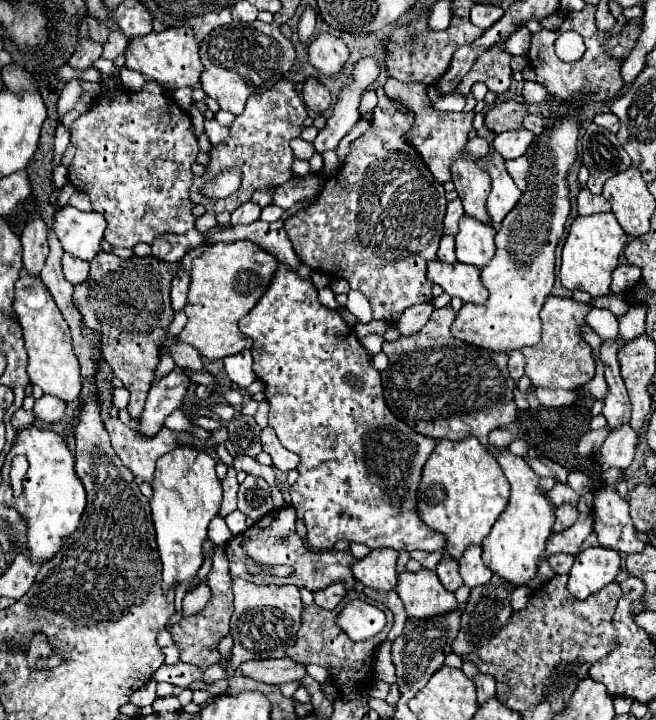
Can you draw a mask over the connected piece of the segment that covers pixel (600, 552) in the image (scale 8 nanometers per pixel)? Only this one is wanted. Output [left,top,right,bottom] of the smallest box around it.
[567,547,621,599]

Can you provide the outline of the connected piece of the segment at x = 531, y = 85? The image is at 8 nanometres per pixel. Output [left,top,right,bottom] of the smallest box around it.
[523,81,547,103]

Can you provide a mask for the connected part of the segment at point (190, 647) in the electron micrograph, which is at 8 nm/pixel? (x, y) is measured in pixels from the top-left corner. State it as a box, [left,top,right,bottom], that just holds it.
[173,547,233,669]

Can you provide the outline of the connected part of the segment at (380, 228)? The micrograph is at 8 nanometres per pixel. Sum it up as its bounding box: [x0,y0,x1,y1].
[285,87,447,323]

